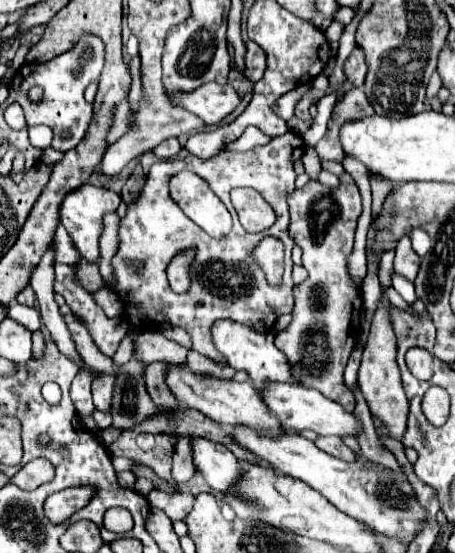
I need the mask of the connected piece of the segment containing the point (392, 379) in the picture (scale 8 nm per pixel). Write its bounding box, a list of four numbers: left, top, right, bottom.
[359,250,409,440]

